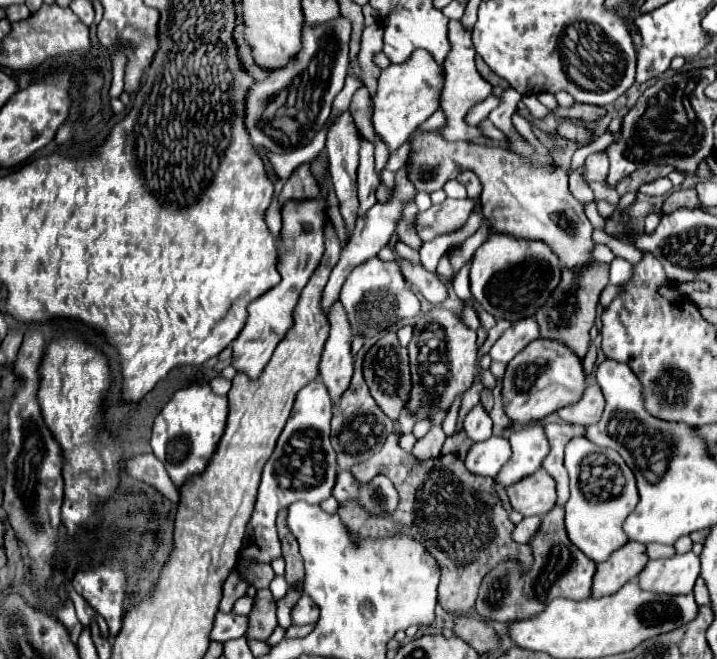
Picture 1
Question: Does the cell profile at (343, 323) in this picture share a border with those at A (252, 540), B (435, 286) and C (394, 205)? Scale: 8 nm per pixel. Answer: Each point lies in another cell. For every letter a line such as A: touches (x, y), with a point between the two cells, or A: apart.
A: touches (326, 389)
B: apart
C: touches (331, 304)

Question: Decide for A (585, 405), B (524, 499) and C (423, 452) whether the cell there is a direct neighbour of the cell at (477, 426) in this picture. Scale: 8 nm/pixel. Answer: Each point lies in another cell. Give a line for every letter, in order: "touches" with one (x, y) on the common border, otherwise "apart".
A: apart
B: apart
C: apart

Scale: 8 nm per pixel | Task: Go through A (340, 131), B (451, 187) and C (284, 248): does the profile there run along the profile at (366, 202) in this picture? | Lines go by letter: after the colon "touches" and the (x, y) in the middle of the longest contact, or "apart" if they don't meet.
A: touches (356, 176)
B: apart
C: apart

